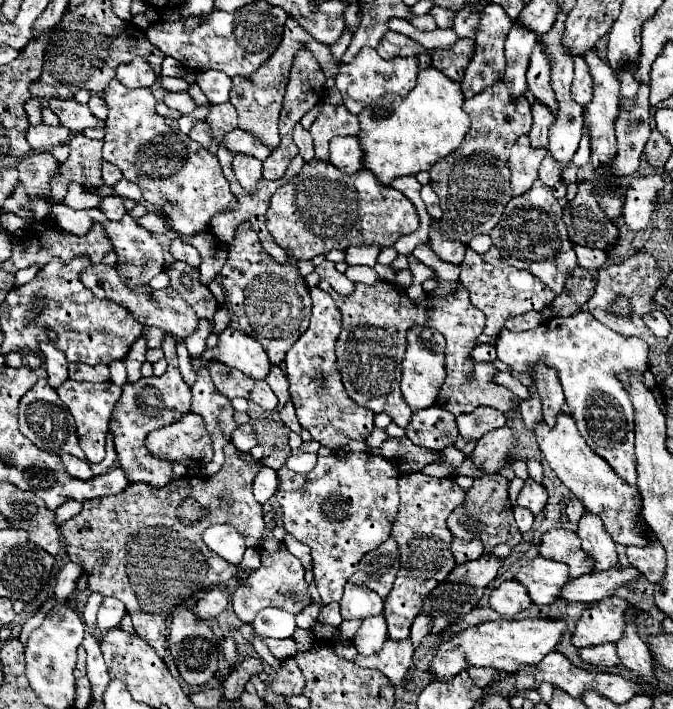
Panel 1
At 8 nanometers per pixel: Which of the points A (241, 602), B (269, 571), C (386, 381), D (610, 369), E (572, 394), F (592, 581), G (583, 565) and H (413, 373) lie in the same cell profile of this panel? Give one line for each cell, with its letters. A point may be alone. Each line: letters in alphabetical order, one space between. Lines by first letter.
A B
C
D E
F
G
H

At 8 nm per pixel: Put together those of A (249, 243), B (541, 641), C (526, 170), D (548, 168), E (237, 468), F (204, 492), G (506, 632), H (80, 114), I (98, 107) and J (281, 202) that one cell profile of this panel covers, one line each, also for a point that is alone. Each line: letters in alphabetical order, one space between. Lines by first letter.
A
B G
C
D
E F
H
I
J

